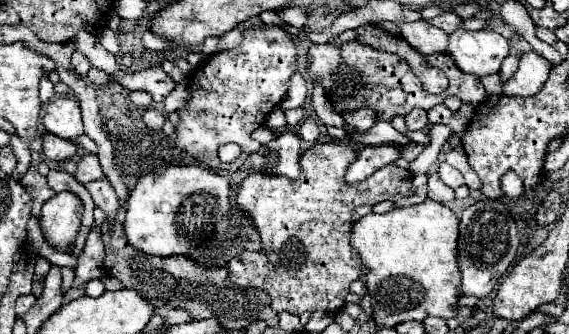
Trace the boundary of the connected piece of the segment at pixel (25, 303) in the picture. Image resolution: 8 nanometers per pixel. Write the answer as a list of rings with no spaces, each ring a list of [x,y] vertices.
[[[32,293],[20,295],[20,297],[16,299],[16,315],[22,317],[24,313],[28,313],[28,309],[30,309],[34,303],[36,303],[36,295],[32,295]]]

